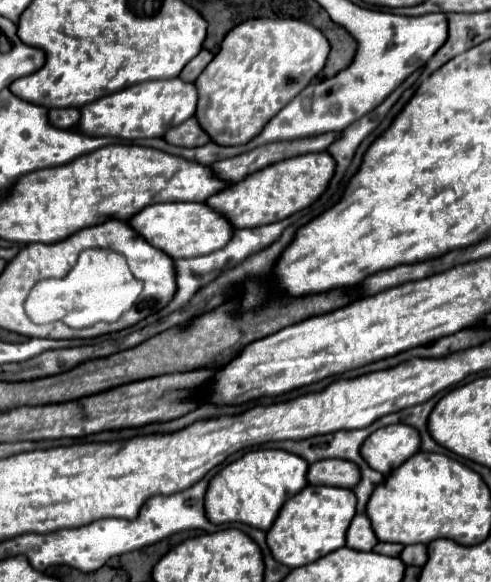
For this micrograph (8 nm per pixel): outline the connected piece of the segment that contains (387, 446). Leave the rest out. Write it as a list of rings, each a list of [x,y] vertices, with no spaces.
[[[397,423],[381,427],[369,435],[369,439],[365,439],[361,445],[361,457],[375,471],[389,475],[393,469],[405,463],[405,459],[413,457],[419,451],[419,445],[419,433],[409,425]]]

